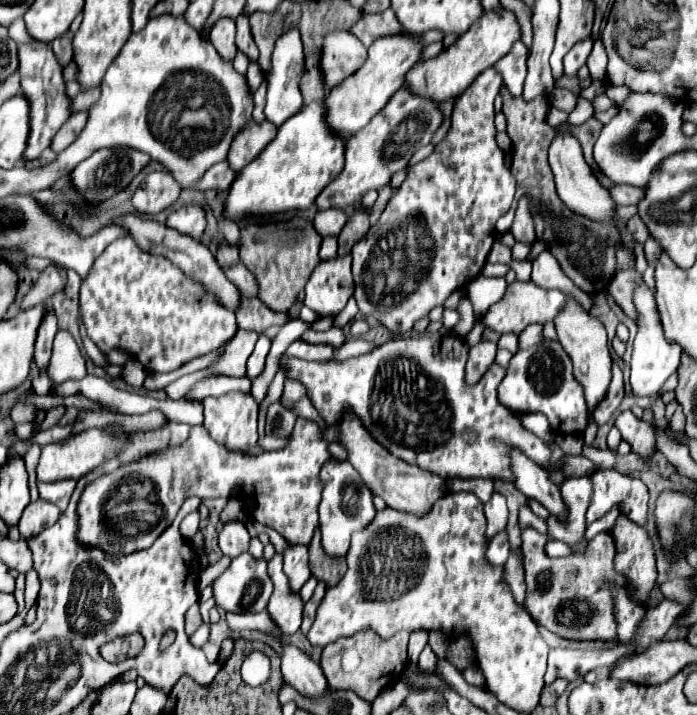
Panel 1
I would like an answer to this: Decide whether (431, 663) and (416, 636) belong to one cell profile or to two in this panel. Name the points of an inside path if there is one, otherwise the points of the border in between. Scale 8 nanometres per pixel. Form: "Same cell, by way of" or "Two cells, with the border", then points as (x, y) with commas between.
Two cells, with the border (418, 664), (418, 658), (421, 654), (421, 651), (424, 651), (426, 649), (426, 646), (428, 646)

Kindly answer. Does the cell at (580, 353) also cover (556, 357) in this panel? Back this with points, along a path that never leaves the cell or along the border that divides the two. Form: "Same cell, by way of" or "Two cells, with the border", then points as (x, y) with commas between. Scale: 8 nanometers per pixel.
Two cells, with the border (557, 340), (559, 340), (562, 348), (569, 354), (570, 360), (573, 362), (574, 376), (577, 378), (578, 384), (582, 385), (586, 404), (590, 407)

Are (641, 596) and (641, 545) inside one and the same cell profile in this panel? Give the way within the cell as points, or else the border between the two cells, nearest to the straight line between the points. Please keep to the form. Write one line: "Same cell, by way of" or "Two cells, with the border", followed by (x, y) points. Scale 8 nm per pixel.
Same cell, by way of (646, 571)

